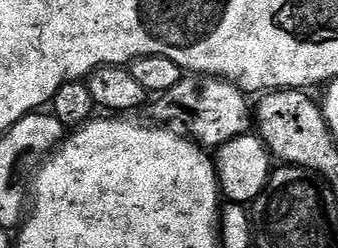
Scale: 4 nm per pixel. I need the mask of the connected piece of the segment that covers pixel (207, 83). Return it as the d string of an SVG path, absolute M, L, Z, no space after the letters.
M190 75L184 87L174 91L168 100L169 112L173 116L179 115L181 108L185 108L185 124L190 128L188 131L192 139L205 146L217 146L236 136L244 136L248 129L245 127L251 124L250 97L242 92L238 84L222 80L219 76Z

